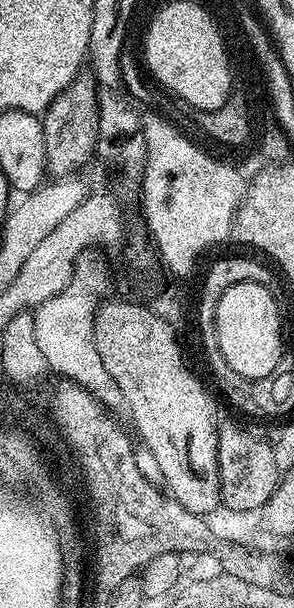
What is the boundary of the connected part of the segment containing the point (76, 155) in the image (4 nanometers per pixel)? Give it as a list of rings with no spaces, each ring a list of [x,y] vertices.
[[[78,75],[54,101],[45,108],[41,117],[43,143],[47,151],[46,170],[54,178],[76,174],[97,152],[99,135],[99,103],[97,102],[97,83],[89,75]]]

